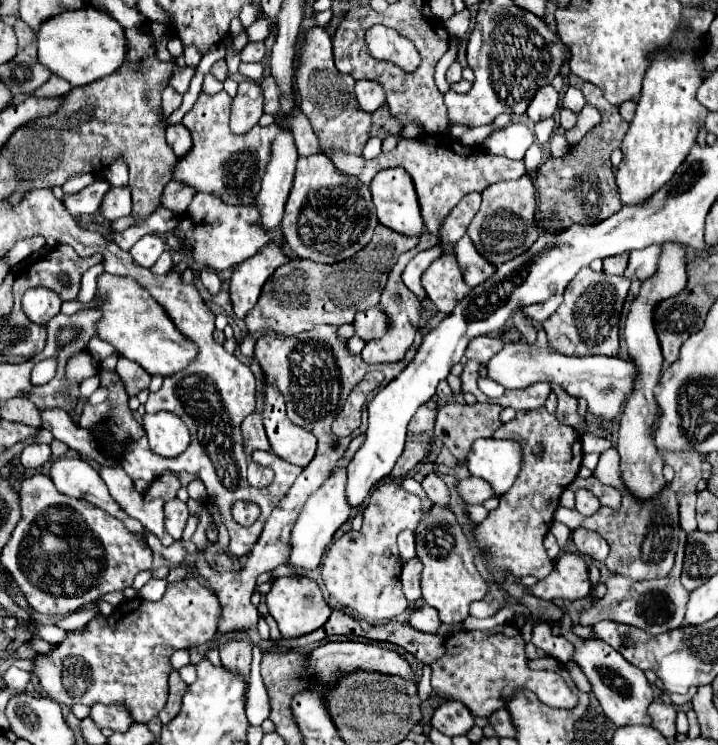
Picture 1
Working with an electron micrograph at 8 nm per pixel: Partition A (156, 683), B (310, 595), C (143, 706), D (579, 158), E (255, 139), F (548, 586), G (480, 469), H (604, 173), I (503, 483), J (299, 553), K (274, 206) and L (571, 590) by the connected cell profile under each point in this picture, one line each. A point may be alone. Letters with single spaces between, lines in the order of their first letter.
A C
B
D H
E
F L
G I
J
K

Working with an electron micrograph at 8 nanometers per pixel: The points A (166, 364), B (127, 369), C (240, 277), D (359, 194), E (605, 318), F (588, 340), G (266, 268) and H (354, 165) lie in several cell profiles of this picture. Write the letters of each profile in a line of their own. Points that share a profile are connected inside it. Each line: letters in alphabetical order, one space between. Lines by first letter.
A
B
C G
D
E F
H

